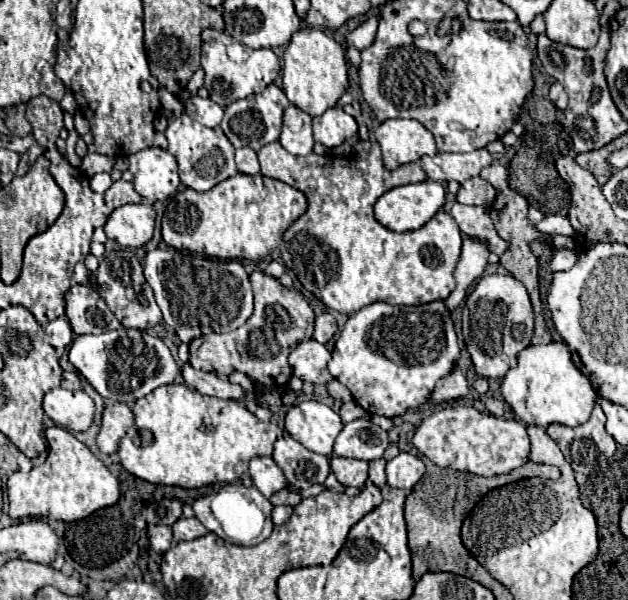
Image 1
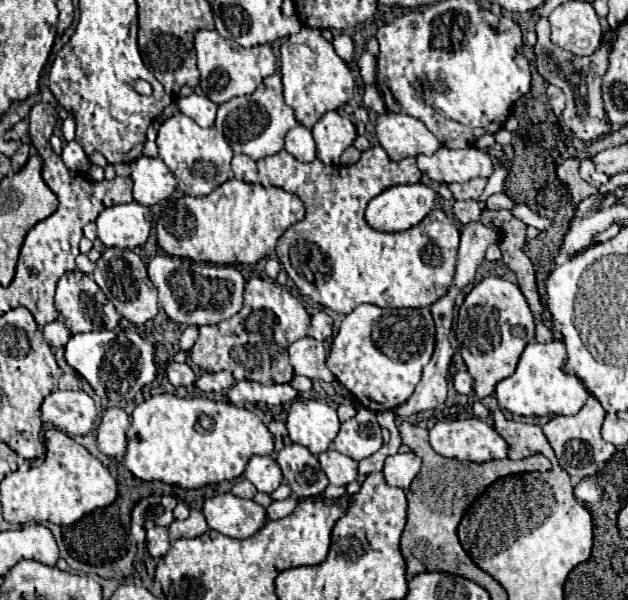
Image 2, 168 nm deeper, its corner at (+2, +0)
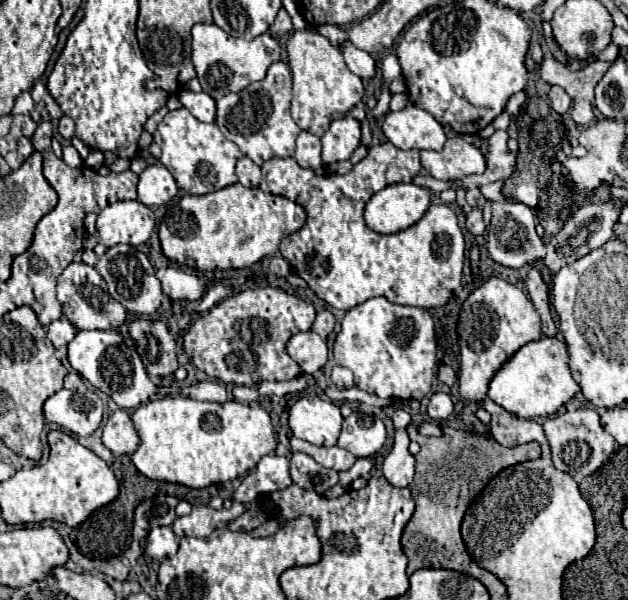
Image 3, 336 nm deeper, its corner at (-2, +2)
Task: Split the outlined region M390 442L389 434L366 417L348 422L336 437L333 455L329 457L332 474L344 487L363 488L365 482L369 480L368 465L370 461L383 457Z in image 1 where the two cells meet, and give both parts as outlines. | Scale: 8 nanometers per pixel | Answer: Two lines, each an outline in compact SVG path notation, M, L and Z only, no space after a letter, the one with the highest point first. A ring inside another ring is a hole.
M364 417L345 424L334 442L333 455L370 463L383 457L390 442L384 429Z
M331 455L329 457L330 468L336 480L344 487L364 487L368 477L368 462L350 457Z

